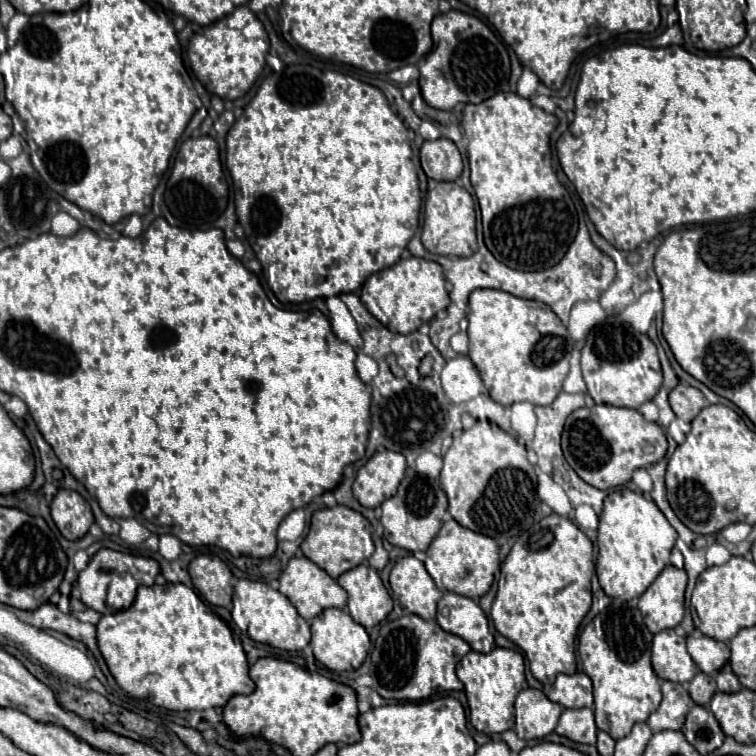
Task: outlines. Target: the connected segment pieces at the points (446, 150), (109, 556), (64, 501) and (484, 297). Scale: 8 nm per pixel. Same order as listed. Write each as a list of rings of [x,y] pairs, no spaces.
[[[445,137],[423,143],[420,163],[425,175],[435,181],[455,181],[463,171],[463,159],[459,149],[453,141]]]
[[[101,549],[89,561],[89,565],[79,573],[77,585],[81,591],[81,601],[89,609],[99,611],[101,615],[109,615],[109,613],[117,613],[117,611],[131,607],[137,587],[139,585],[153,585],[157,575],[159,575],[159,563],[155,559],[119,553],[113,549]]]
[[[61,489],[55,495],[51,503],[51,515],[61,535],[69,541],[81,539],[95,523],[89,503],[77,491],[69,489]]]
[[[475,289],[469,295],[469,357],[475,363],[489,395],[501,405],[529,401],[549,405],[561,393],[569,373],[573,341],[553,313],[539,301],[519,299],[497,289]]]

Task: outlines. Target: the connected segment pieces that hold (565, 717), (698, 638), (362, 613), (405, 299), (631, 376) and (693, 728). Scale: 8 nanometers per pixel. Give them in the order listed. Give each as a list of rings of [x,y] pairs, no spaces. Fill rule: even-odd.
[[[563,709],[555,729],[559,735],[585,745],[595,745],[595,717],[591,709]]]
[[[699,633],[687,637],[687,651],[689,651],[691,659],[695,661],[695,665],[707,675],[719,673],[721,667],[729,661],[727,643],[715,641],[715,639],[699,635]]]
[[[359,565],[347,573],[343,573],[337,583],[347,591],[347,611],[349,615],[363,625],[365,629],[371,629],[373,625],[381,623],[393,609],[391,595],[387,593],[381,577],[377,571],[369,565]]]
[[[409,257],[371,275],[361,289],[361,301],[369,313],[375,315],[391,333],[411,333],[417,331],[423,323],[429,323],[437,311],[447,309],[449,295],[439,263]]]
[[[615,315],[607,317],[605,323],[599,323],[589,333],[581,351],[581,371],[587,391],[597,405],[607,403],[637,409],[645,401],[651,401],[663,383],[655,343],[647,335],[631,329],[627,323],[621,323],[621,319]]]
[[[695,705],[689,711],[687,721],[685,721],[681,731],[683,731],[685,739],[693,747],[697,747],[697,751],[701,755],[709,755],[711,751],[721,747],[721,743],[725,739],[725,733],[721,731],[713,713],[707,707],[701,707],[701,705]]]

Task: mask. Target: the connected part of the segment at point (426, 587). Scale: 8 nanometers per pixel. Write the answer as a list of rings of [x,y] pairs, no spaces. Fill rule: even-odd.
[[[413,555],[399,559],[391,569],[389,585],[393,596],[399,597],[399,603],[409,613],[427,621],[435,619],[437,601],[443,597],[443,591],[439,591],[433,579],[429,579],[429,573],[419,559]]]

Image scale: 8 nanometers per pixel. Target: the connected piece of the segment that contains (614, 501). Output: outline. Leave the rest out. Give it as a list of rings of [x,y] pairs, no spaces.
[[[617,489],[605,497],[605,507],[599,515],[599,557],[597,577],[609,597],[621,601],[635,599],[655,581],[655,577],[669,565],[669,555],[675,545],[677,531],[669,527],[669,521],[651,499],[631,489]]]

